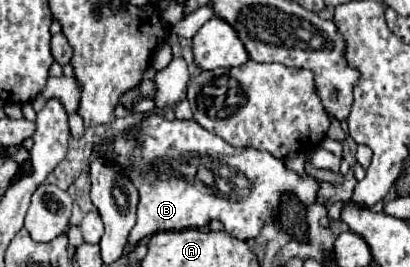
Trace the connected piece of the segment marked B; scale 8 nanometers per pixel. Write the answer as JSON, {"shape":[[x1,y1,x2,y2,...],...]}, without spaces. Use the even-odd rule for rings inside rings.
{"shape":[[154,115,142,121,140,133,136,137,118,137,104,145,100,153,118,163,140,191,138,219,136,227,128,235,128,243,140,243,144,237,158,231,204,229,212,219,218,219,226,233,236,239,254,239,262,225,276,215,282,193,296,193,302,205,309,206,314,203,318,191,318,181,314,177,296,175,294,171,286,169,282,159,276,159,270,153,250,147,232,147,218,135,202,129,196,121,168,121,166,117],[190,157,218,159,220,163,244,175,246,185,240,179,242,185,232,187,232,179,228,179,228,187,222,197,216,185,206,185,198,179,186,179,186,175,172,171,170,163,184,163,184,159]]}

